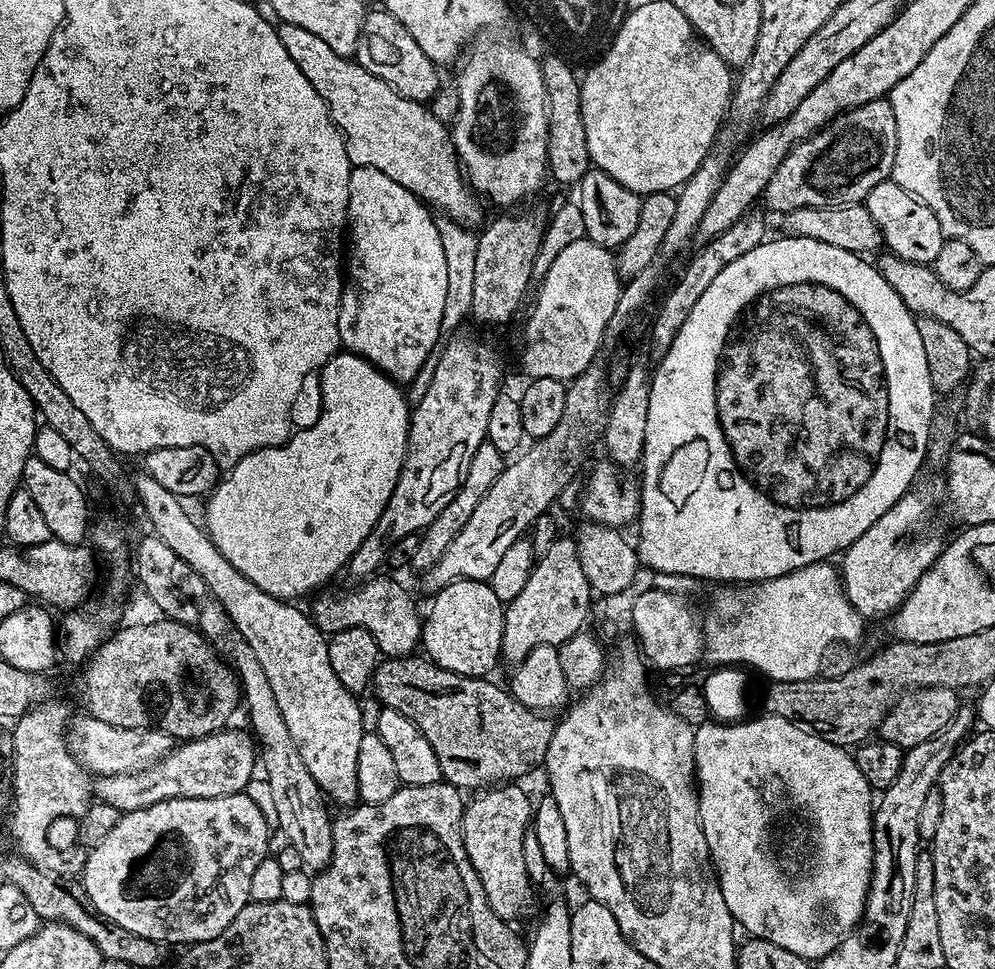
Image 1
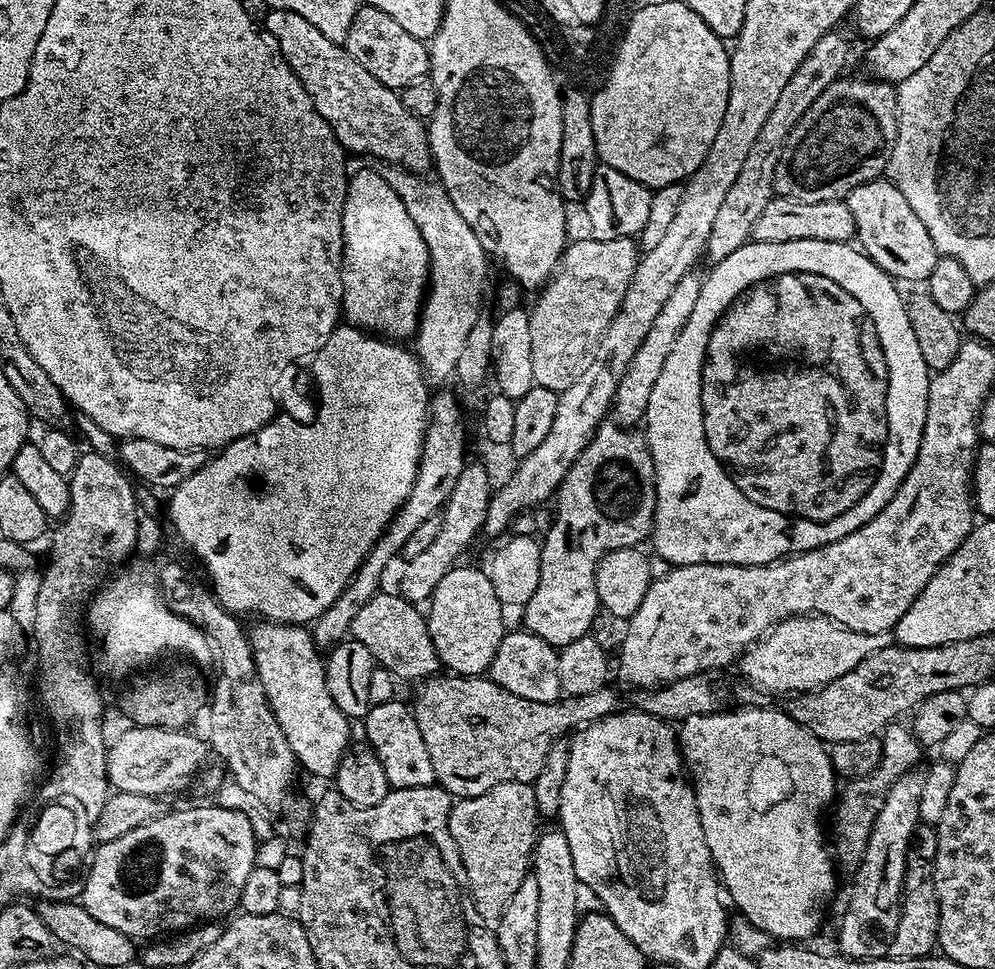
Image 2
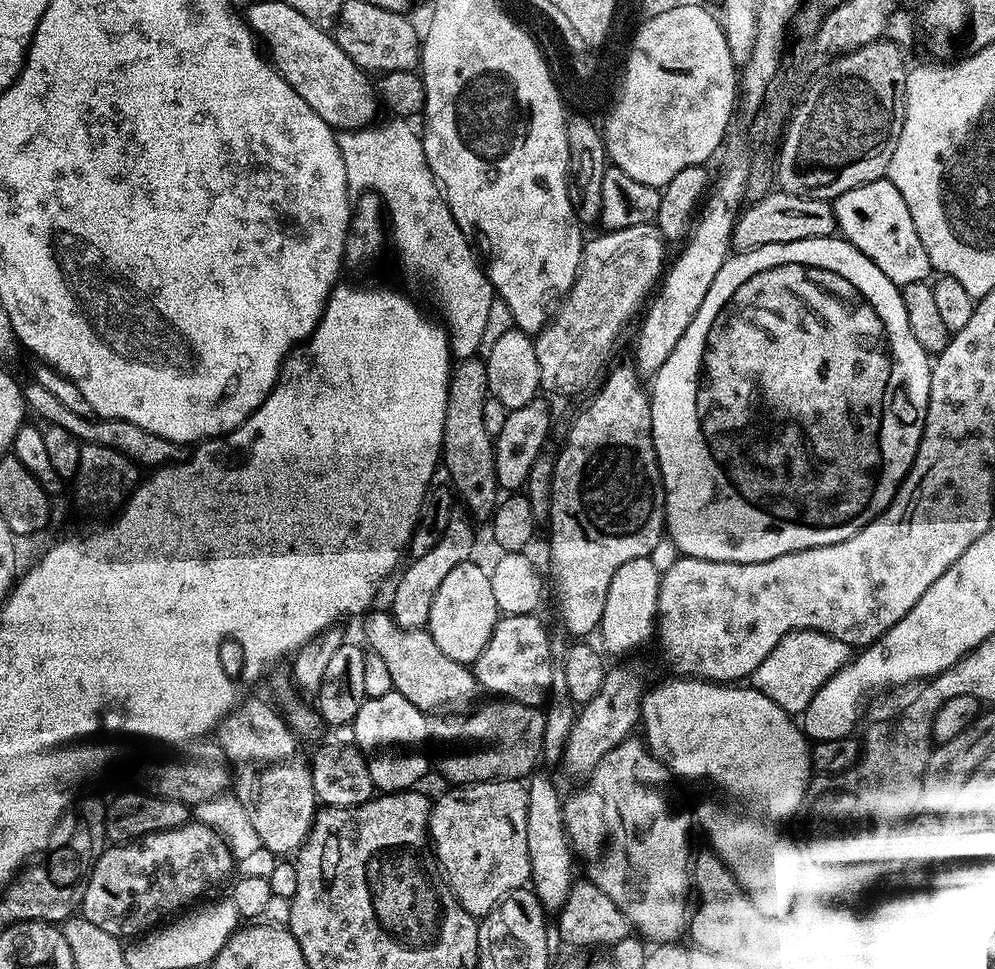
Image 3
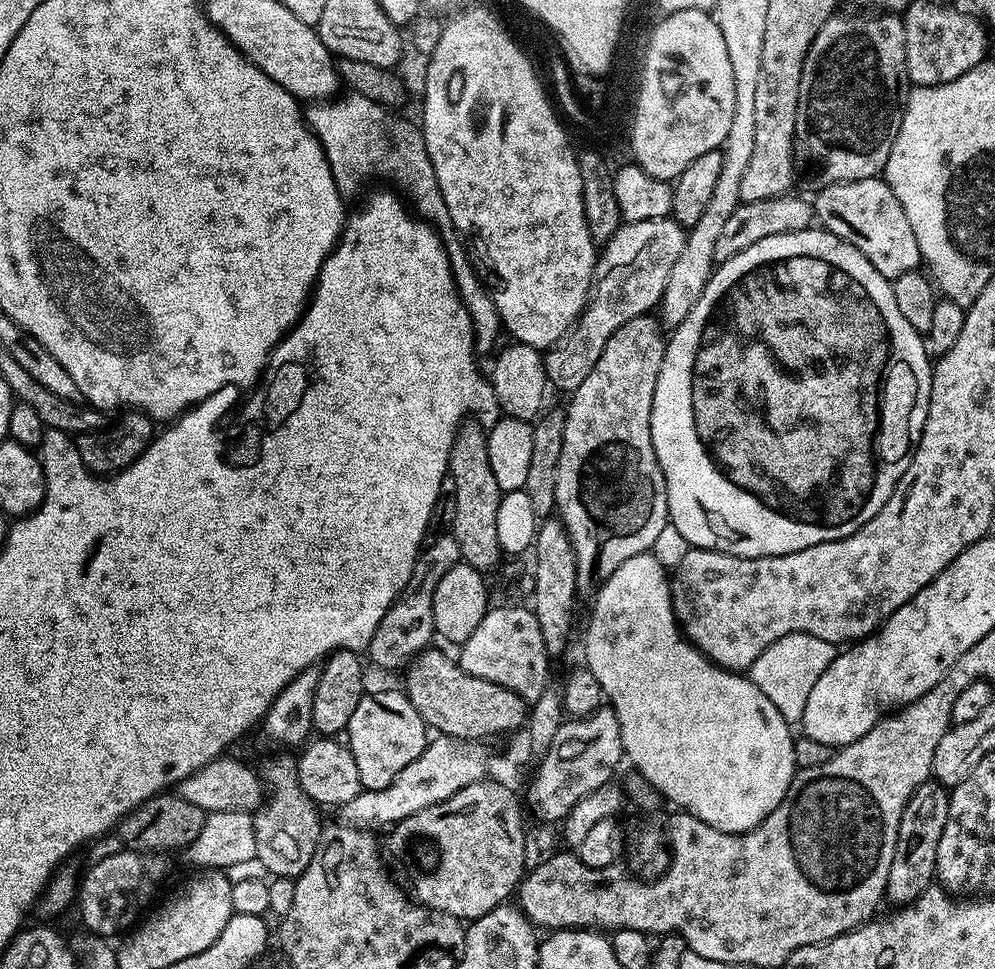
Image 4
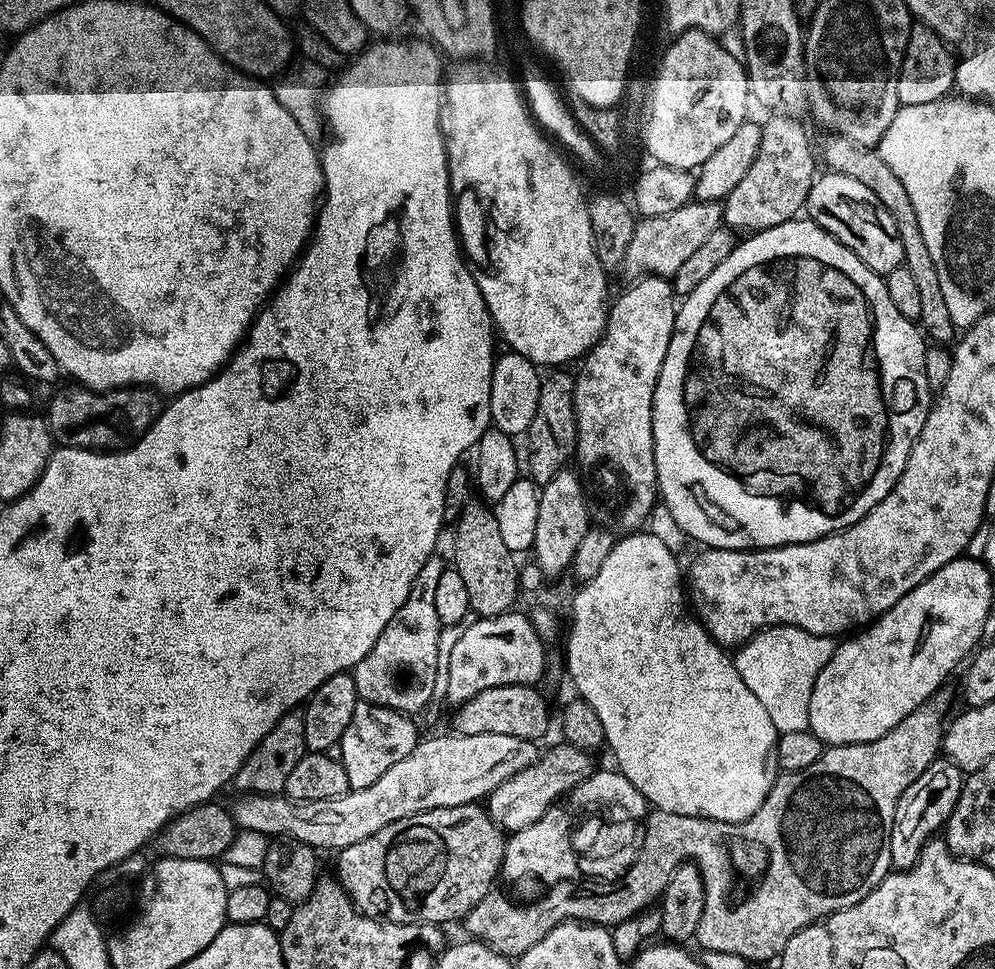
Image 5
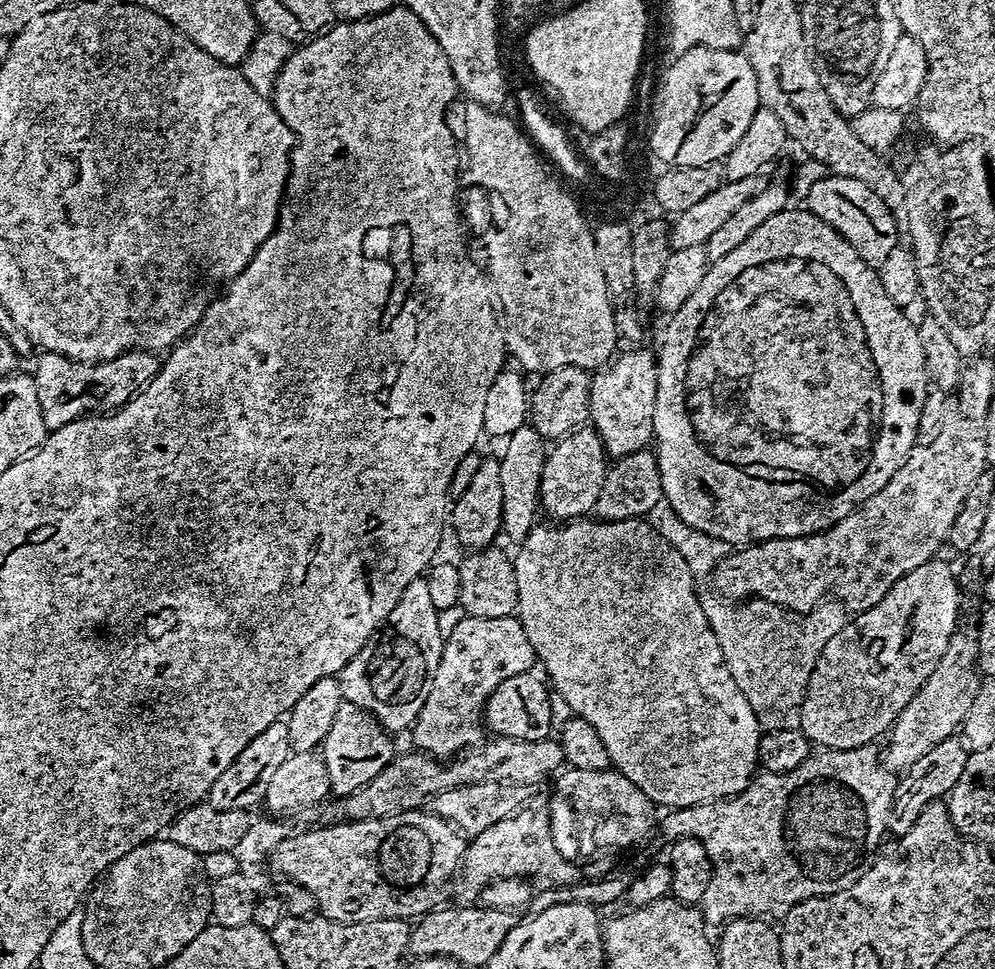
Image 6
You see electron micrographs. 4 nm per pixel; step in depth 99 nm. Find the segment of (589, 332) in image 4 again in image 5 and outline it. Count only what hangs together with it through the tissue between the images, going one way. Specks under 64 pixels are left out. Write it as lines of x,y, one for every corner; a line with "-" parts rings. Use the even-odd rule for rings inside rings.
689,202
674,214
643,217
634,230
634,238
622,265
623,271
628,271
632,278
675,277
682,262
686,262
686,258
690,258
690,254
694,254
694,250
698,250
698,246
702,246
702,242
706,242
706,238
710,238
712,231
721,224
722,208
719,203

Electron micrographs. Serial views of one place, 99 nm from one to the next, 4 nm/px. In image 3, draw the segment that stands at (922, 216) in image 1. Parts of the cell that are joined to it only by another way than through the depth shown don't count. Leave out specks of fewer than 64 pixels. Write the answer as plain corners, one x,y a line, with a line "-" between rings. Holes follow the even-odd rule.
887,178
854,186
854,190
846,190
846,194
837,196
831,205
839,235
866,254
866,258
870,258
890,282
903,286
929,279
928,272
933,271
933,266
926,254
926,246
922,246
918,230
914,230
914,218
910,218
910,209
906,207
902,194
898,194

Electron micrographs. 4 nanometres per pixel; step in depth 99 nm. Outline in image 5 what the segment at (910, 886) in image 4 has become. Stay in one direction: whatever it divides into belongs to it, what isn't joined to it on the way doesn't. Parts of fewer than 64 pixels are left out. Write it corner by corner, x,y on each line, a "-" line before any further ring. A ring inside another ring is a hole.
937,758
903,792
891,830
891,860
900,871
916,864
925,845
947,825
963,788
964,774
947,758

